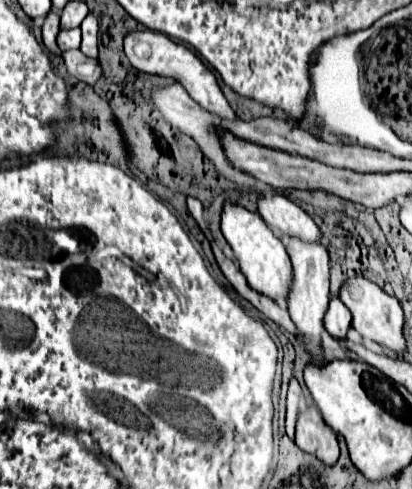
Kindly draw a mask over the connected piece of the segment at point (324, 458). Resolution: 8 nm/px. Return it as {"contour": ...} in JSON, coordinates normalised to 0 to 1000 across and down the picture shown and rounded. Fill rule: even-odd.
{"contour":[[[752,832],[728,845],[718,865],[718,910],[738,926],[772,935],[772,943],[791,955],[811,955],[825,930],[816,885],[786,865],[767,832]]]}

